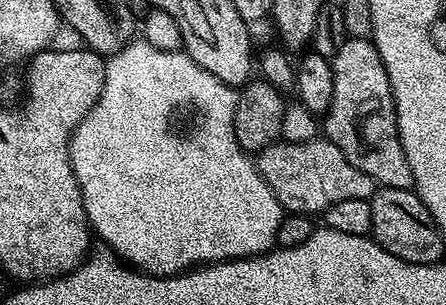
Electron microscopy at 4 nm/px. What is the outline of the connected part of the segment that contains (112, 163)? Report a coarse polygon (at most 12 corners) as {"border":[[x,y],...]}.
{"border":[[133,40],[69,159],[154,278],[277,246],[238,91]]}

